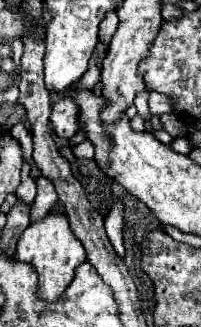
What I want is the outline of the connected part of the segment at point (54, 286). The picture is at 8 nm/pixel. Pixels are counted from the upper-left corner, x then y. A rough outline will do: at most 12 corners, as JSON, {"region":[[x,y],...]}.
{"region":[[48,213],[18,239],[16,261],[54,303],[86,261],[66,215]]}

